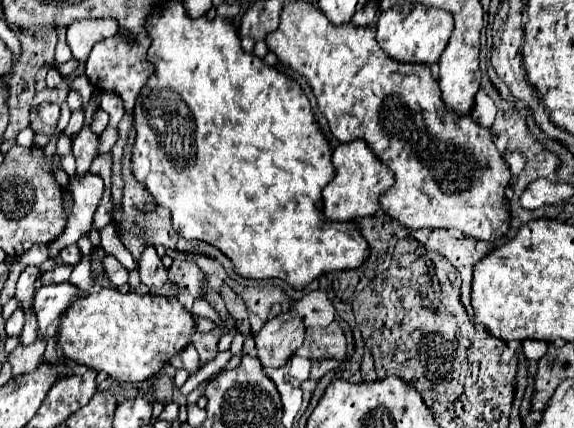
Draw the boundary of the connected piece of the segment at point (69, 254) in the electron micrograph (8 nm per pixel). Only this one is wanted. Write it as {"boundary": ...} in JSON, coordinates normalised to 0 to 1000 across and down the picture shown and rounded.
{"boundary":[[[120,572],[120,577],[113,577],[113,582],[103,591],[103,605],[106,605],[110,619],[124,619],[124,624],[131,624],[131,619],[141,610],[138,577],[134,577],[134,572]]]}

